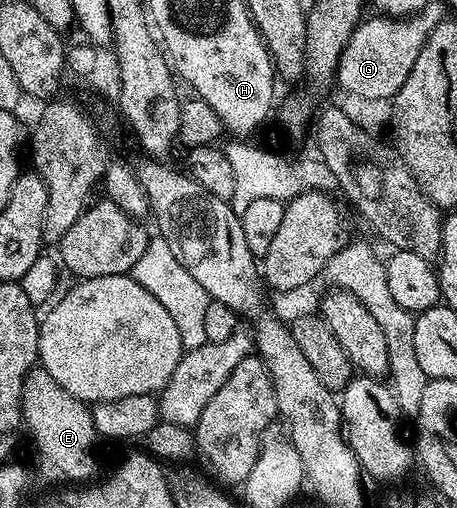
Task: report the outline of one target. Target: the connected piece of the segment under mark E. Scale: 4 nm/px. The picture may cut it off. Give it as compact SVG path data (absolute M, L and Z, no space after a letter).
M34 367L23 383L21 413L24 428L29 428L33 436L32 444L47 454L46 463L54 474L69 483L85 483L94 476L97 461L93 458L93 444L99 441L99 434L93 410L86 402L59 387L46 369Z

